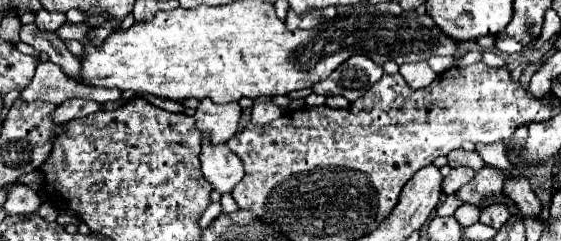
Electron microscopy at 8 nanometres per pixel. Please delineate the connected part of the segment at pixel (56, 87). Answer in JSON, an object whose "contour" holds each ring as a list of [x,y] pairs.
{"contour":[[[39,61],[35,77],[31,79],[31,83],[35,81],[35,85],[39,85],[39,91],[43,87],[43,97],[39,95],[37,99],[41,101],[49,101],[55,105],[61,105],[67,99],[73,97],[83,97],[83,99],[91,99],[91,101],[99,101],[99,103],[109,103],[109,101],[119,101],[121,99],[121,91],[117,89],[103,89],[103,87],[91,87],[91,85],[83,85],[79,81],[69,79],[55,63],[47,61]]]}

